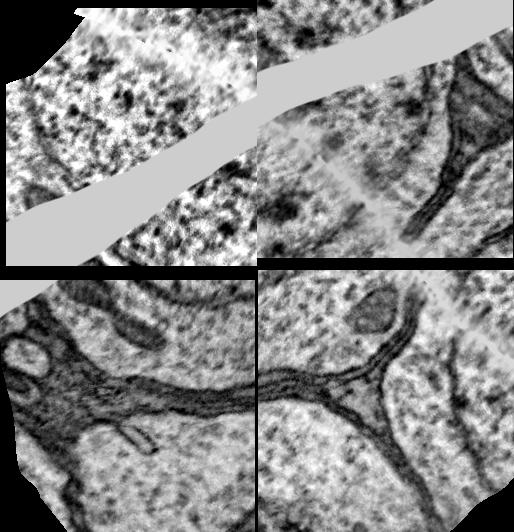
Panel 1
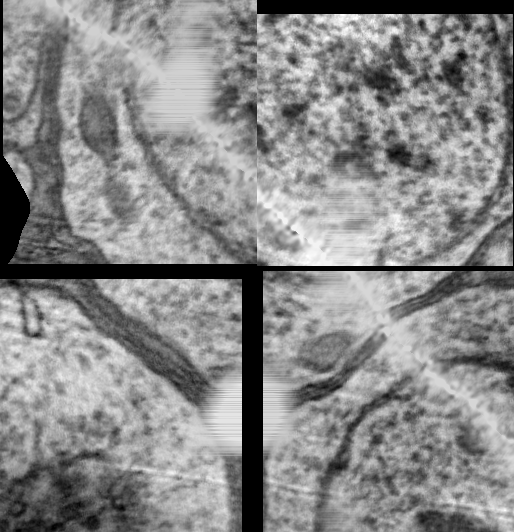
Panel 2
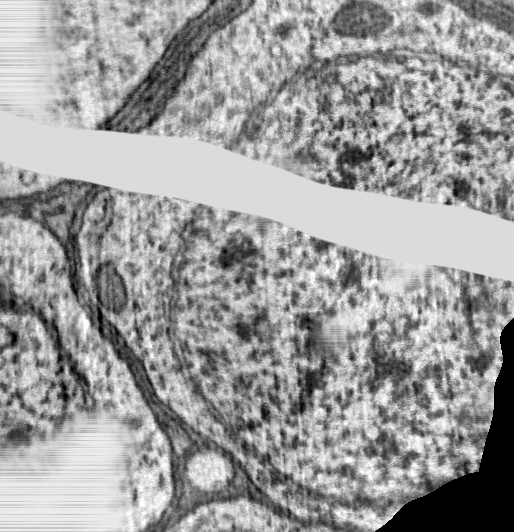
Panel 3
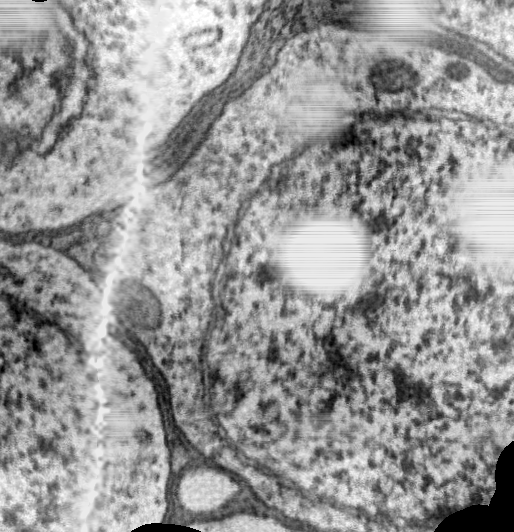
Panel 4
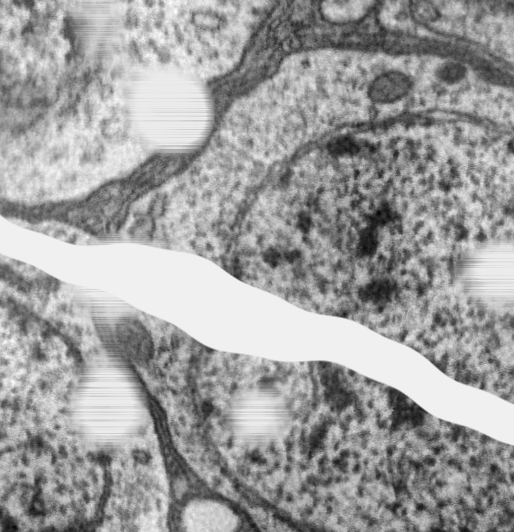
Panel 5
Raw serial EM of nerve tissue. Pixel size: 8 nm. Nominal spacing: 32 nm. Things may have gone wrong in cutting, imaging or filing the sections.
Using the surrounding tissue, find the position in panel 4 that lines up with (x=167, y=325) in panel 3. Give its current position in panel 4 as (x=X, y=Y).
(x=204, y=352)

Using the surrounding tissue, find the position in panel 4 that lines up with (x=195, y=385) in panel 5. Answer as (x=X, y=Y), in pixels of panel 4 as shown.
(x=204, y=355)

